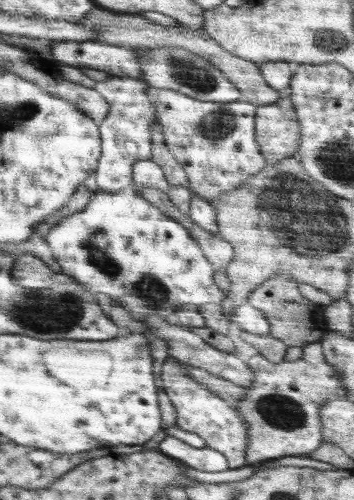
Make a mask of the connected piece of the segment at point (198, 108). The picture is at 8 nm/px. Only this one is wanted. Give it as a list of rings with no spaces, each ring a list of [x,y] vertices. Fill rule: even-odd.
[[[149,86],[147,92],[148,92],[148,97],[151,97],[152,105],[155,107],[157,111],[156,121],[158,122],[159,125],[162,125],[163,127],[162,134],[164,135],[164,142],[169,146],[170,152],[173,154],[173,157],[175,157],[176,160],[182,166],[184,166],[184,169],[187,171],[189,188],[192,190],[192,192],[195,194],[196,197],[199,198],[204,197],[206,200],[209,200],[211,202],[213,199],[221,197],[225,193],[237,189],[238,187],[240,187],[240,185],[244,185],[244,183],[246,183],[246,181],[250,179],[250,176],[256,175],[256,173],[259,173],[266,166],[267,163],[265,161],[265,158],[261,155],[260,145],[256,140],[255,123],[256,123],[256,113],[258,111],[258,107],[253,102],[247,101],[245,99],[231,101],[227,103],[205,101],[191,97],[184,93],[179,93],[177,90],[172,90],[167,88],[163,89],[153,86]]]

